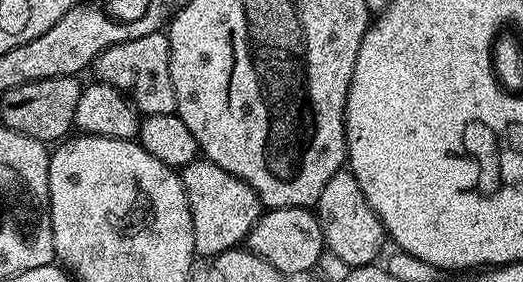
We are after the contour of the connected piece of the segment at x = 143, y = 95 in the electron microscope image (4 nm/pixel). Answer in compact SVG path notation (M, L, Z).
M165 32L144 35L131 42L117 43L104 50L92 64L93 76L97 80L116 87L129 95L139 114L159 113L168 115L176 110L176 91L172 91L170 70L170 38Z

